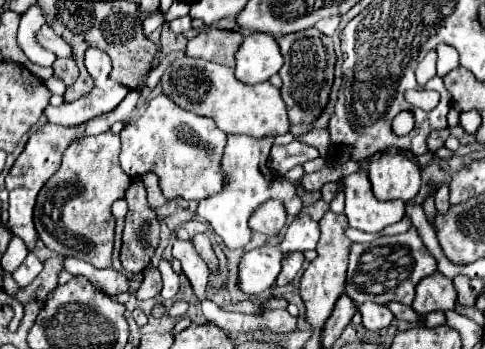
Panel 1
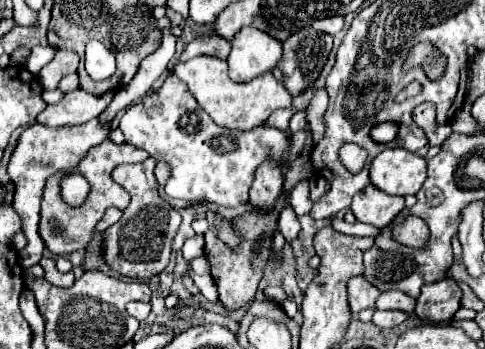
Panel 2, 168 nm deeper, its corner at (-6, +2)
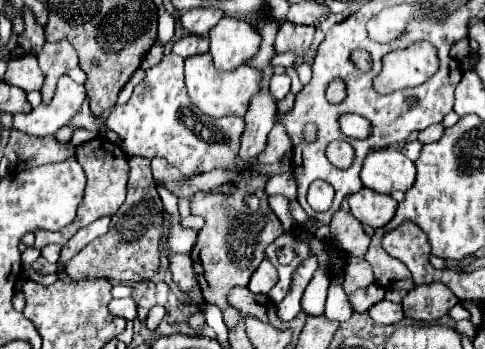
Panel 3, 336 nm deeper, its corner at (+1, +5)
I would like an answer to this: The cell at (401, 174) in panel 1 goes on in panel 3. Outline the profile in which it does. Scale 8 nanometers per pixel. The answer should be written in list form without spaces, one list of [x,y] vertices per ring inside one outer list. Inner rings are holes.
[[[391,147],[371,151],[361,169],[363,185],[377,193],[391,193],[397,189],[407,191],[415,183],[415,177],[415,163]]]

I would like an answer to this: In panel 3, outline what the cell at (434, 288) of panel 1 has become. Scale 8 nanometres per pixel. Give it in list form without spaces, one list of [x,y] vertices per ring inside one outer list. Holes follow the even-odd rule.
[[[441,283],[417,285],[403,297],[403,311],[405,317],[415,321],[437,321],[441,319],[459,299]]]

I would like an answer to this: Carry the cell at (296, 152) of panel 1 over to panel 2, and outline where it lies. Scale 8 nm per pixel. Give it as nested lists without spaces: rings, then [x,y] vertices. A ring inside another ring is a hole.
[[[170,74],[158,90],[144,96],[144,100],[126,108],[118,128],[124,132],[128,144],[146,150],[154,160],[164,160],[172,166],[172,176],[164,188],[170,198],[206,198],[218,206],[246,204],[256,168],[268,156],[282,166],[282,150],[288,146],[286,132],[268,128],[266,124],[248,132],[214,124],[188,92],[188,86],[174,74]]]

